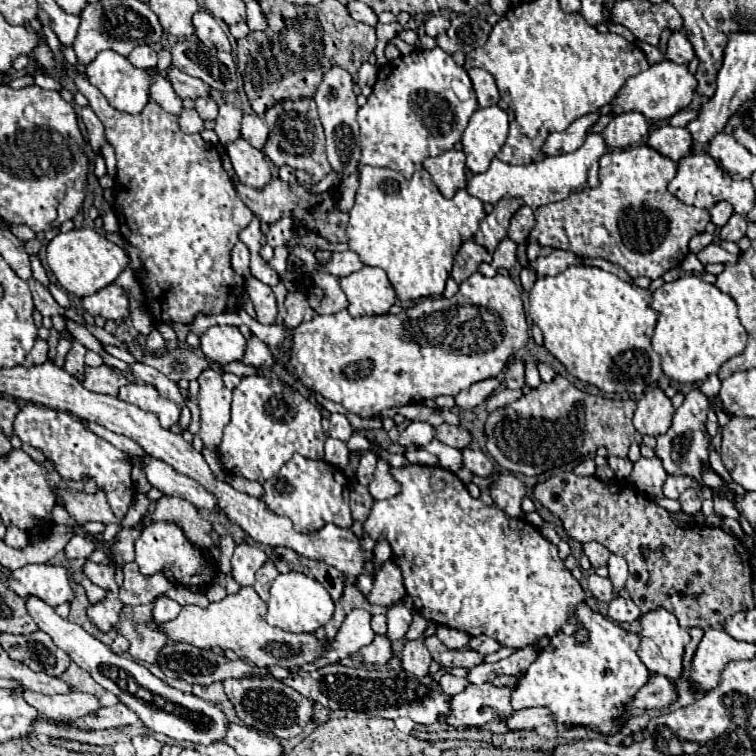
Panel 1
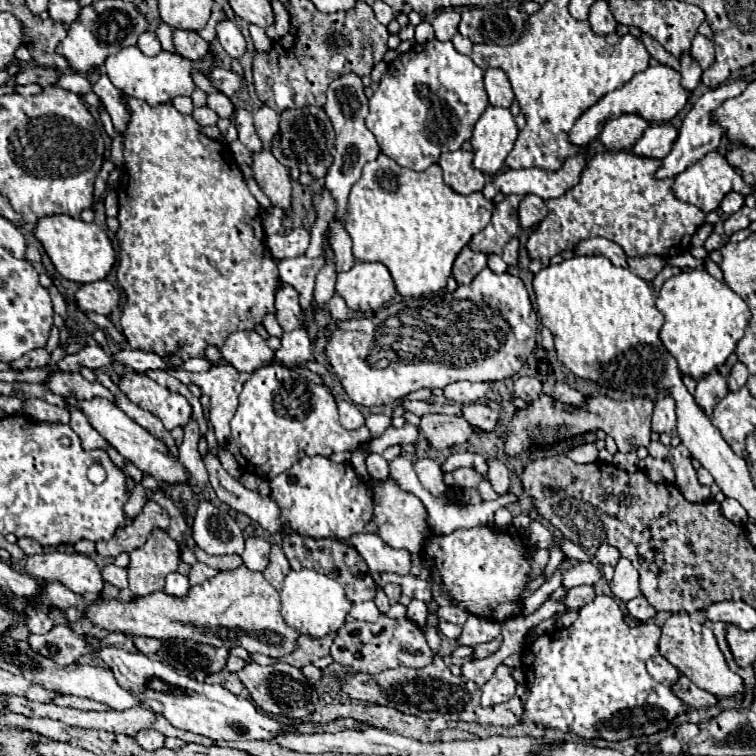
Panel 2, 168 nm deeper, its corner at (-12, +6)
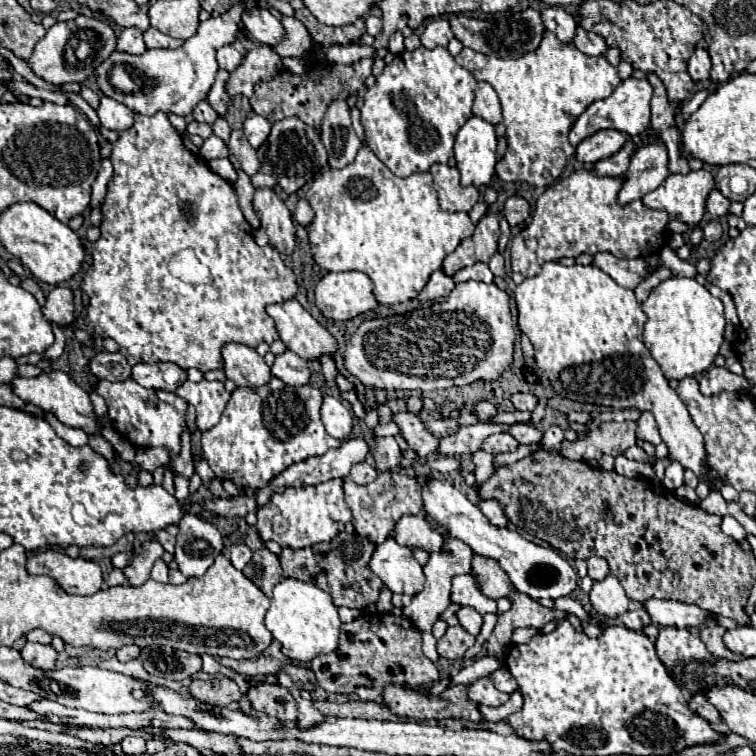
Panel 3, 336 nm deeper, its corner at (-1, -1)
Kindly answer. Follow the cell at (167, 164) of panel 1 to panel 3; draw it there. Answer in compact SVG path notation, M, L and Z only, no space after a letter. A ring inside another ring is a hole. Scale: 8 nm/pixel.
M157 112L155 116L141 116L135 114L135 124L129 130L123 130L119 140L113 144L113 152L111 152L111 162L113 162L113 176L107 184L107 196L105 202L101 206L101 236L97 242L91 244L91 262L89 262L89 270L83 274L81 278L81 288L83 292L89 296L89 310L87 310L87 324L93 328L95 334L103 336L103 338L113 338L119 344L121 354L127 358L127 362L131 366L135 364L155 364L155 362L173 362L177 366L181 366L183 370L187 368L199 368L201 372L209 372L209 370L221 370L223 368L223 358L221 358L221 348L227 342L239 342L245 344L249 348L257 348L257 344L267 342L271 344L273 340L279 338L279 332L275 328L273 318L265 312L267 304L275 304L275 302L285 302L291 300L297 294L297 278L293 274L291 268L285 266L285 262L281 260L281 254L277 250L263 250L255 244L253 240L253 228L249 226L249 222L243 218L241 210L239 210L239 202L235 196L233 186L223 180L219 174L215 174L207 162L201 156L191 154L183 142L179 132L171 126L171 122L167 120L165 112ZM185 250L193 252L195 258L199 260L201 266L205 266L205 278L197 278L197 282L189 282L183 280L179 276L173 276L169 270L169 262L173 256L183 254Z

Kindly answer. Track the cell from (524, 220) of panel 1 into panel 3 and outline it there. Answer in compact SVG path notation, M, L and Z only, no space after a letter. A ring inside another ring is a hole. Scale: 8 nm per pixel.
M509 196L503 206L503 216L507 218L509 226L519 226L529 218L529 202L521 196Z

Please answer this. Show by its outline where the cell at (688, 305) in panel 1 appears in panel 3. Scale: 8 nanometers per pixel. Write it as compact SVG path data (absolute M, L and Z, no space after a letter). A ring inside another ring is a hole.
M671 276L669 280L655 286L649 298L641 304L647 314L643 326L643 344L661 366L667 380L701 376L713 364L723 342L725 318L723 304L711 296L709 290L695 278Z

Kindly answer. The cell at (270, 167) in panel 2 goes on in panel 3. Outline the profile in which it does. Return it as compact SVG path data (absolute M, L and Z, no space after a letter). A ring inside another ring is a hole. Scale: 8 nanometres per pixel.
M271 188L255 190L255 212L261 220L261 228L265 230L269 244L277 248L281 254L293 254L295 250L295 226L291 212L277 198Z

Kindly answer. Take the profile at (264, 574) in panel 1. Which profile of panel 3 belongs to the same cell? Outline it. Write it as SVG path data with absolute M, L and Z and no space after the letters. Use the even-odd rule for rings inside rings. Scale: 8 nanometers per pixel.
M261 548L257 552L253 552L253 558L249 560L249 564L243 568L243 574L267 596L271 598L271 592L275 588L275 584L279 584L285 576L283 576L283 568L279 564L279 558L269 552L267 548Z

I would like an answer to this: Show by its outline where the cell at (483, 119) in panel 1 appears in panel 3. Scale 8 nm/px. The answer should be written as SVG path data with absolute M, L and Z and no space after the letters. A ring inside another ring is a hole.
M471 116L455 136L455 160L461 174L461 186L489 184L495 174L495 128L483 118Z

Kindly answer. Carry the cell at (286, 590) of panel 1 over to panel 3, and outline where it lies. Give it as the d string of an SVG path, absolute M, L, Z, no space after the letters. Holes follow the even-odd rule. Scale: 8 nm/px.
M285 578L273 588L271 606L265 614L265 626L273 638L281 642L281 652L287 658L305 664L309 664L315 656L335 652L339 646L341 620L331 596L317 586L295 578Z

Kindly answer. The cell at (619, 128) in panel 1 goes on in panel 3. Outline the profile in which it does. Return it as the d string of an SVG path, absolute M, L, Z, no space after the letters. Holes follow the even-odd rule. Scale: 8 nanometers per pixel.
M599 130L593 136L585 138L577 146L575 156L581 164L591 166L599 160L605 160L605 158L613 156L625 142L627 142L627 136L617 132L617 130Z

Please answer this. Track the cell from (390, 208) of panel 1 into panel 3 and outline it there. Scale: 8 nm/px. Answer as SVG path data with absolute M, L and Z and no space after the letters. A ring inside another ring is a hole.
M363 146L349 166L329 168L321 176L317 176L305 198L315 214L307 228L315 262L329 272L365 272L375 286L373 296L379 304L413 300L417 296L417 290L425 286L429 276L441 268L443 258L451 254L475 230L465 212L443 212L439 208L433 176L429 172L417 172L399 178L373 154L373 150L369 150L369 146Z

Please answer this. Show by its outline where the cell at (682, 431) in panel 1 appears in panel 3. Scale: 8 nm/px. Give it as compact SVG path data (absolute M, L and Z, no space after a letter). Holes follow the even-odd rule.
M711 366L703 374L699 384L701 384L701 392L709 394L709 396L719 394L723 390L735 390L735 392L745 390L745 392L749 392L749 388L751 388L751 384L745 380L745 376L737 376L737 374L729 372L727 368L719 368L719 366Z

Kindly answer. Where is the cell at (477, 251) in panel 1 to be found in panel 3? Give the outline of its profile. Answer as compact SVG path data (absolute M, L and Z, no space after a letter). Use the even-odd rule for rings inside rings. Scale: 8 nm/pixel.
M437 270L435 274L431 274L429 282L425 284L425 288L419 290L417 300L421 300L421 302L437 300L437 298L443 298L443 296L449 296L453 288L455 288L453 278L451 276L445 276L443 270Z

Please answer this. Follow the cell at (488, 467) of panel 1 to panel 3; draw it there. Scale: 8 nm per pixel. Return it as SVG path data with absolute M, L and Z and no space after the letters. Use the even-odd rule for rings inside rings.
M483 500L479 504L479 510L485 514L485 518L489 520L489 524L493 526L499 526L499 528L505 528L507 526L507 518L499 506L499 502L493 502L493 500Z

